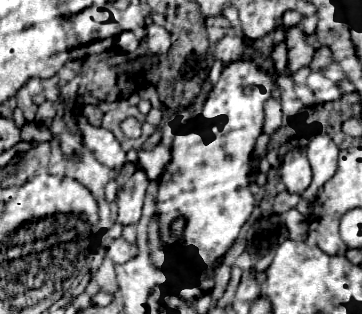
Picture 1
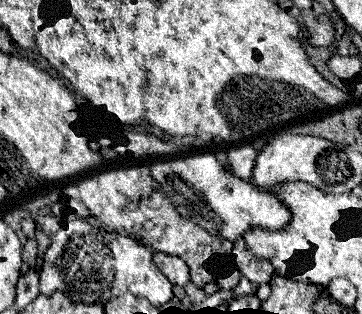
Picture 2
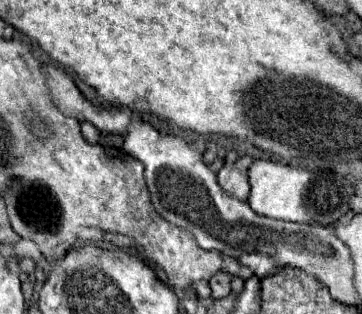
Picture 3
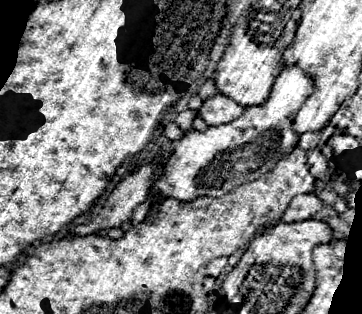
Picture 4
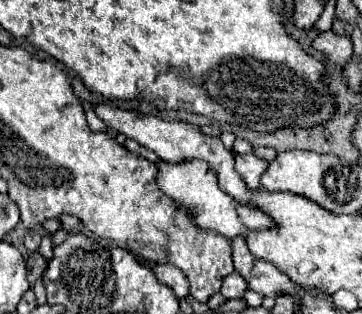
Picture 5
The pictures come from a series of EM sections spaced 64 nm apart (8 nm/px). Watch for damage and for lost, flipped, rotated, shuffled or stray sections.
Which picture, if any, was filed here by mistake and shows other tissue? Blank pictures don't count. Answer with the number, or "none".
1

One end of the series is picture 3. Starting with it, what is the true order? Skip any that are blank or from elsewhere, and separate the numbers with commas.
3, 4, 2, 5

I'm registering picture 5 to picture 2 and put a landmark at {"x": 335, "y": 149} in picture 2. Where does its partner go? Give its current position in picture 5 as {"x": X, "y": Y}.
{"x": 338, "y": 165}

